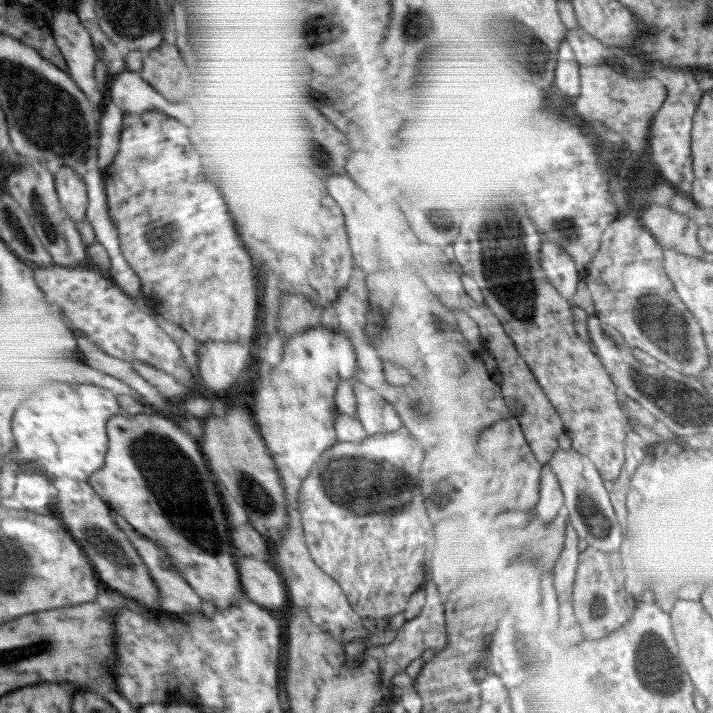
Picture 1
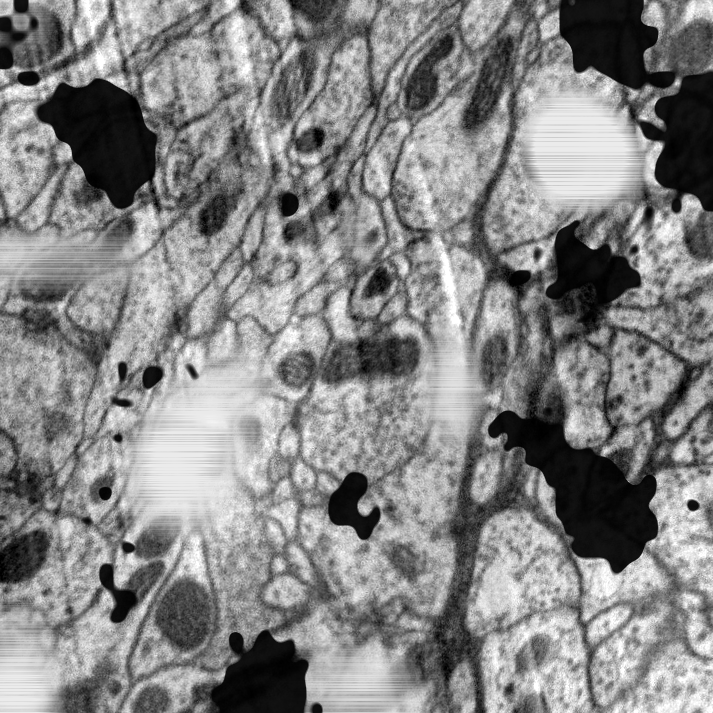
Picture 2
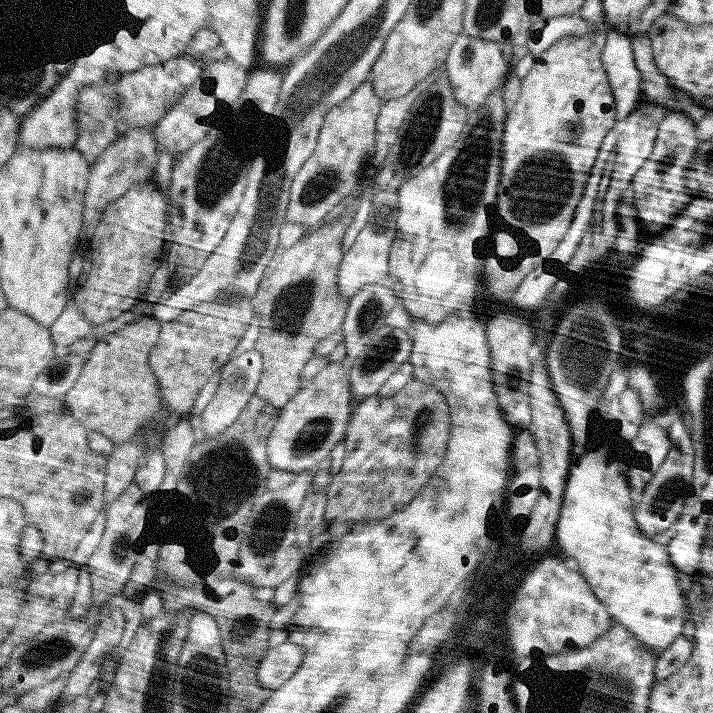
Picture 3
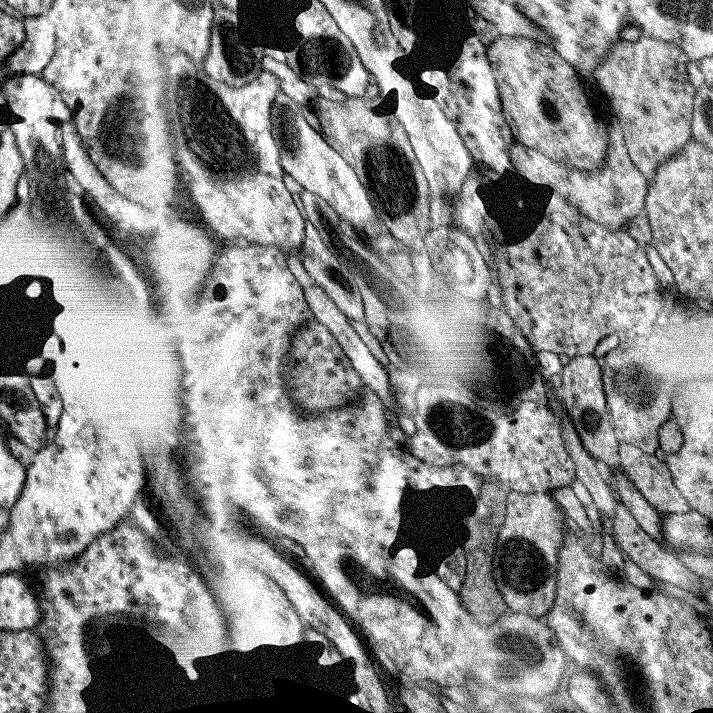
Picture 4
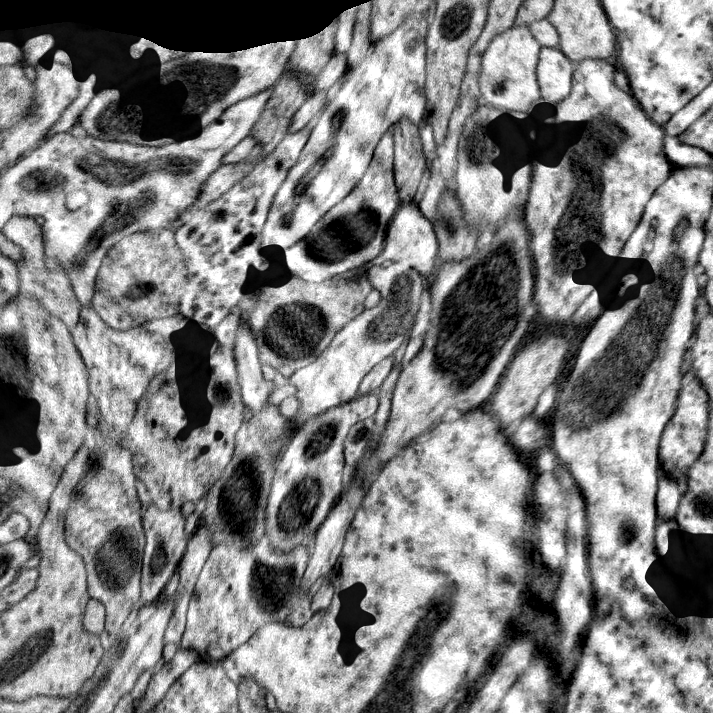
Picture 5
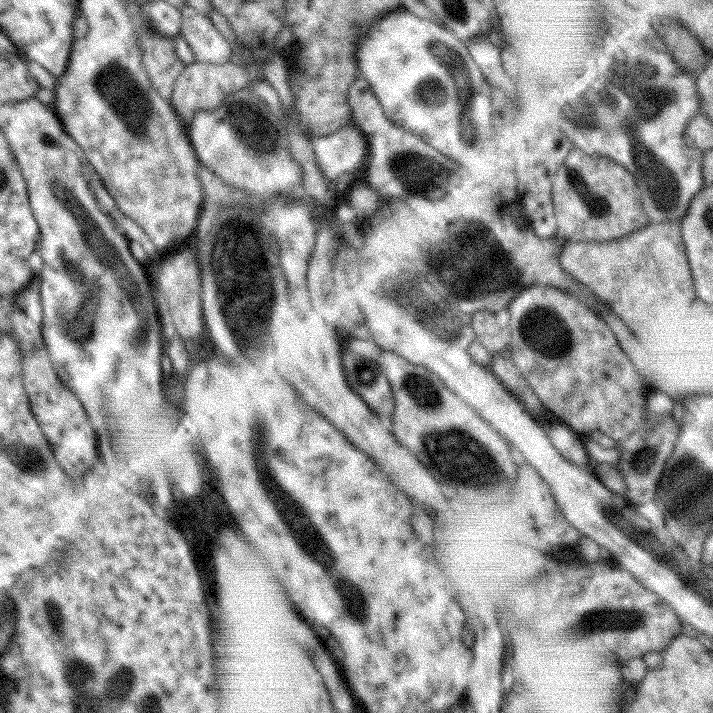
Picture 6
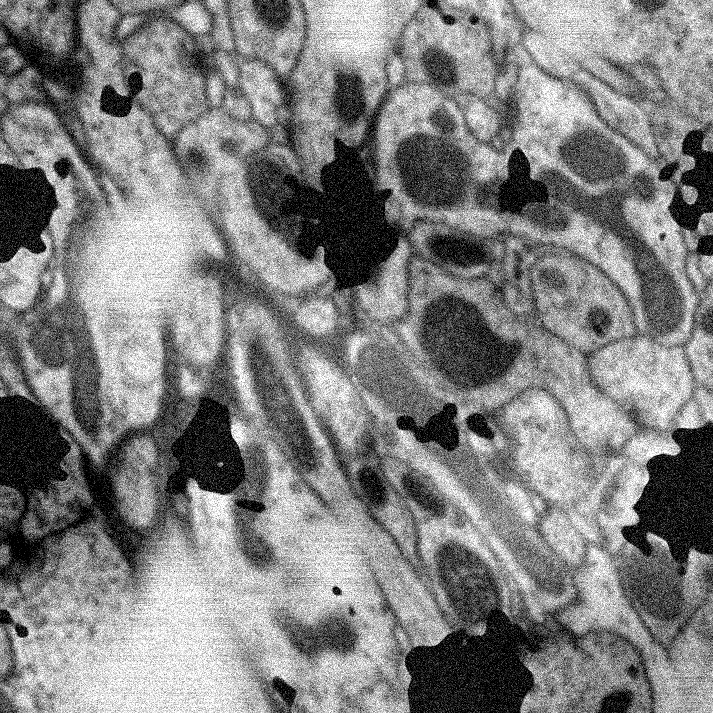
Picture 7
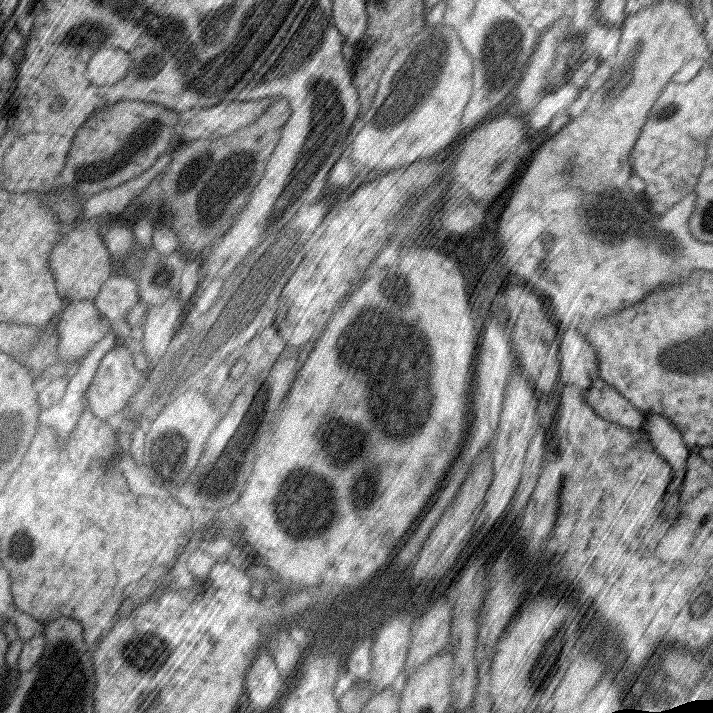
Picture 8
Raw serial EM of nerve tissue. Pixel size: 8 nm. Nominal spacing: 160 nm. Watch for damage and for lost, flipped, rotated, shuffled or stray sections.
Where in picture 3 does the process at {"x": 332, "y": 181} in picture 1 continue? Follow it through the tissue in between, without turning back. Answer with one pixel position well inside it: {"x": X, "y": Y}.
{"x": 366, "y": 262}

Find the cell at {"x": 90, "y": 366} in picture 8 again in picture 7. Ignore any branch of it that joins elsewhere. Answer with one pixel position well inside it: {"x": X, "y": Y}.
{"x": 600, "y": 603}

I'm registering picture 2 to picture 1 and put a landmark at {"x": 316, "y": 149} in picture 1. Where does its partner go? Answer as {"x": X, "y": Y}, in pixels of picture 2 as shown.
{"x": 425, "y": 76}

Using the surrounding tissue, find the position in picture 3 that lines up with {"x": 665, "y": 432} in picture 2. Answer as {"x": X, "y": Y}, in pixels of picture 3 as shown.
{"x": 695, "y": 468}

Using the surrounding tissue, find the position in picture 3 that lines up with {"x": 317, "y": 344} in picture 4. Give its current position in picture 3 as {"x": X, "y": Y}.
{"x": 400, "y": 422}

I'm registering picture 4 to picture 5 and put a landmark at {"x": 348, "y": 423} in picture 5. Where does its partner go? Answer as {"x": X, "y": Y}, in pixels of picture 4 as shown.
{"x": 362, "y": 280}

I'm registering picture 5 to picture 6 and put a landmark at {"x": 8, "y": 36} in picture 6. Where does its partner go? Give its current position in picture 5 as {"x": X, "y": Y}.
{"x": 704, "y": 95}

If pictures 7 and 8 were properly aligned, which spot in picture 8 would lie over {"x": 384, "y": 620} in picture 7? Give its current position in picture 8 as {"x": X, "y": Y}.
{"x": 262, "y": 499}

